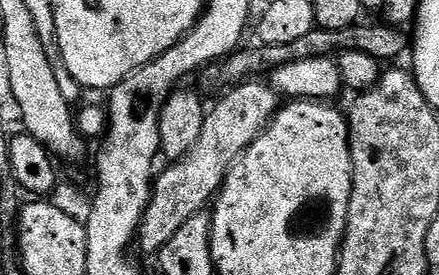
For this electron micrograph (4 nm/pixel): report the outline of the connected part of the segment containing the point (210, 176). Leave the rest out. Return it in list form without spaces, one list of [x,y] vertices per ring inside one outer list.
[[[259,80],[239,83],[224,94],[213,108],[210,107],[198,142],[191,151],[184,158],[172,161],[168,165],[171,167],[154,179],[151,202],[137,235],[138,249],[140,246],[151,256],[158,255],[163,246],[177,236],[185,220],[195,214],[203,214],[208,209],[209,203],[223,189],[223,182],[231,167],[271,122],[281,106],[280,95],[270,85],[259,83]]]

